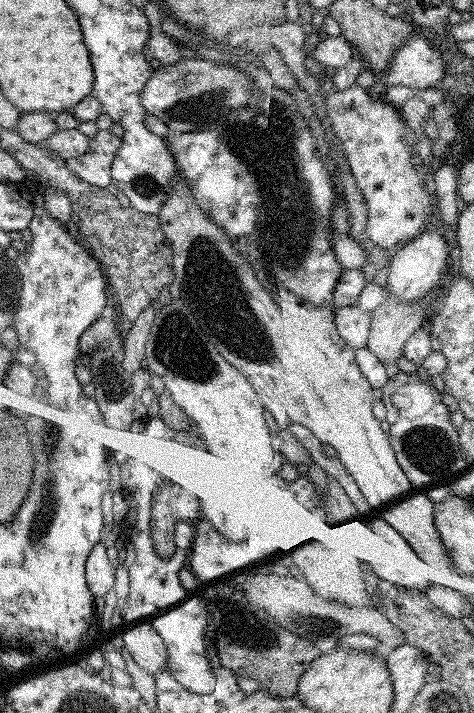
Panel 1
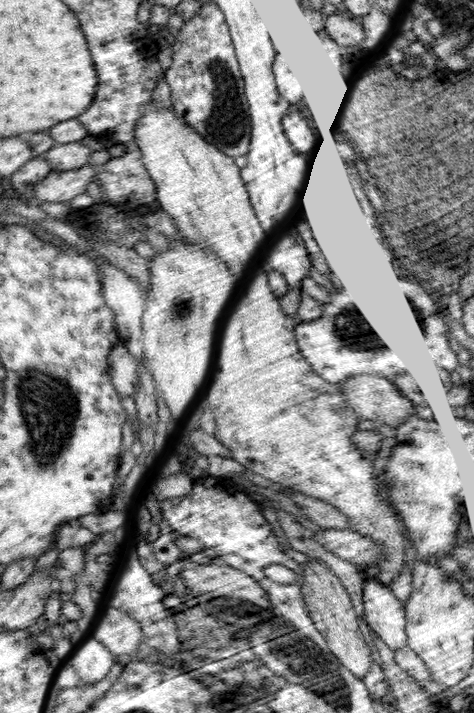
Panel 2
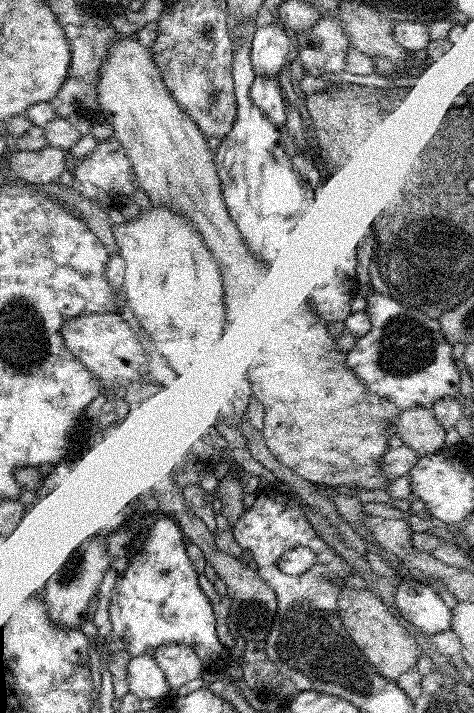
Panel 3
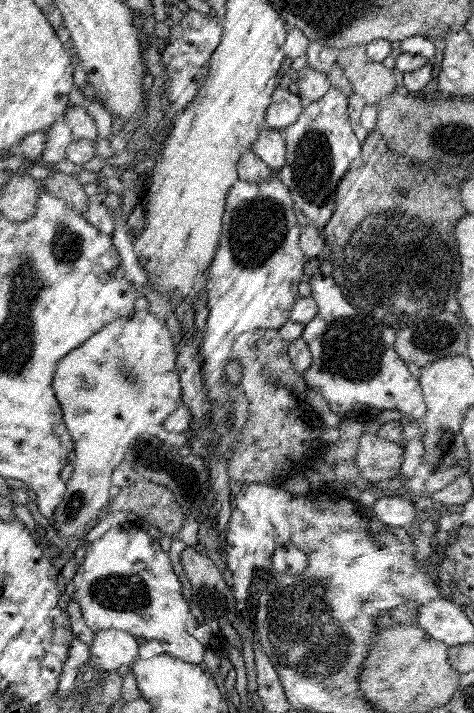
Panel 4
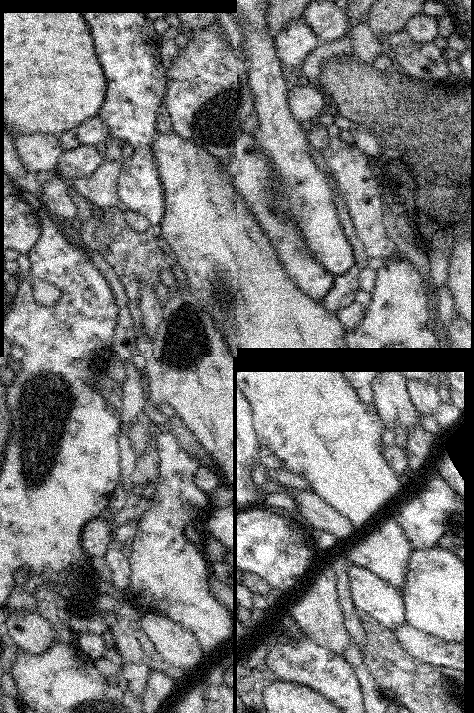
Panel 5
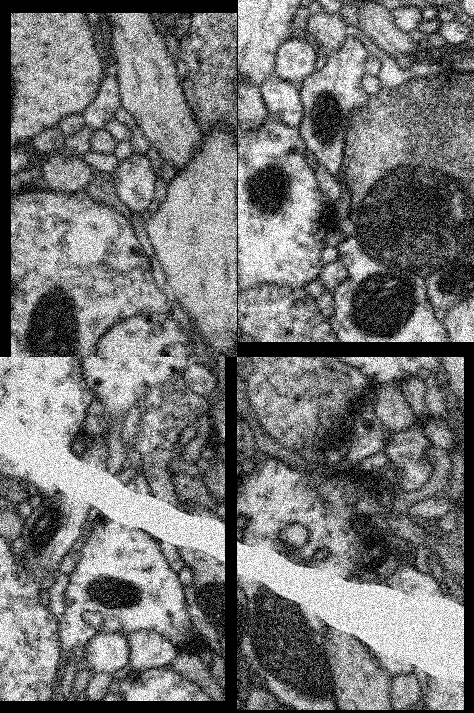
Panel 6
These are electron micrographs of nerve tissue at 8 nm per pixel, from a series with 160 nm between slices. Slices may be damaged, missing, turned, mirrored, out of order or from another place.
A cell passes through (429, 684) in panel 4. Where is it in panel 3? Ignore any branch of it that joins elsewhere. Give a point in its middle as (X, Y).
(390, 649)

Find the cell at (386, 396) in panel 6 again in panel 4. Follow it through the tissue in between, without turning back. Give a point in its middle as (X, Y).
(377, 459)

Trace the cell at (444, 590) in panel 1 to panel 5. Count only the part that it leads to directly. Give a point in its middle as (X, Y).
(433, 651)

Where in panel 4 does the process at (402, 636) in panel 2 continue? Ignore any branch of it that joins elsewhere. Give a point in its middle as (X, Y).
(443, 620)

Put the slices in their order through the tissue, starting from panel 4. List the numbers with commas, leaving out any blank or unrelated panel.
4, 6, 3, 2, 5, 1

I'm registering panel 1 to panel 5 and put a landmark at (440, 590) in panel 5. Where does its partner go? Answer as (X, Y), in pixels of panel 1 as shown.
(462, 549)

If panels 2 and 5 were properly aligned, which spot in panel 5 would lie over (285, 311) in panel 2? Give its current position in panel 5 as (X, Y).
(326, 312)

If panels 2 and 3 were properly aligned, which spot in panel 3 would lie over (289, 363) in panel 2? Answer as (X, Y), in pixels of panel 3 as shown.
(348, 381)

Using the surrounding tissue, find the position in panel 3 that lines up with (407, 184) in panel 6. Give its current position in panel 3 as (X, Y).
(421, 231)

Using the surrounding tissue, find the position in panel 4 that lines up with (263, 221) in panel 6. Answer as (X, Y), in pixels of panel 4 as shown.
(251, 253)

